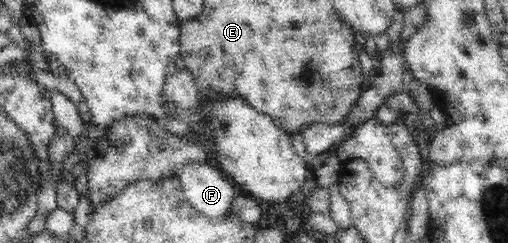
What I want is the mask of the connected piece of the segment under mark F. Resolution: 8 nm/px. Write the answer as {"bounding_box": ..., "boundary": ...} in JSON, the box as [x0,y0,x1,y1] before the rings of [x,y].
{"bounding_box":[179,164,239,221],"boundary":[[[187,164],[179,175],[186,200],[203,218],[219,221],[227,217],[233,200],[239,194],[235,184],[224,178],[216,167],[205,164]]]}

